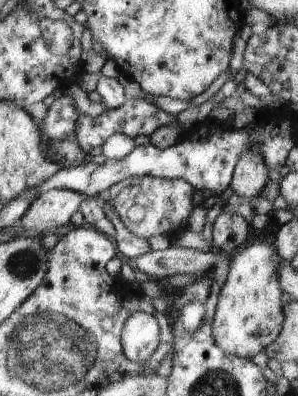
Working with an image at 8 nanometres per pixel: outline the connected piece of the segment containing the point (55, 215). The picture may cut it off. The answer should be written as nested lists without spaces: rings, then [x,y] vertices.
[[[65,189],[47,191],[33,201],[21,219],[21,226],[43,234],[53,227],[70,225],[71,217],[81,210],[87,197],[83,193]]]

